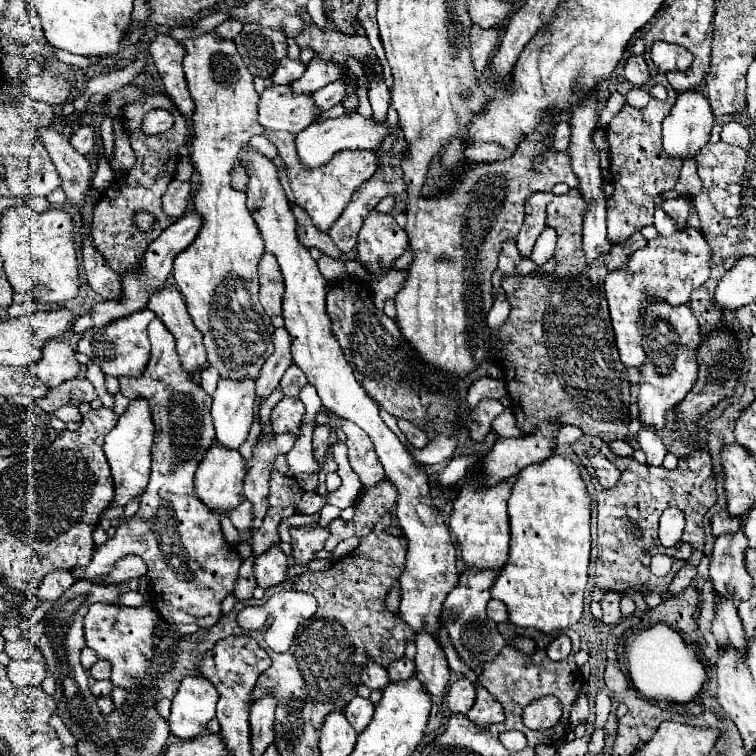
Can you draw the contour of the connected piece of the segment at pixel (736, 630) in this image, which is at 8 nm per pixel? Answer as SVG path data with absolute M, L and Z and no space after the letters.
M730 600L718 602L712 632L714 632L718 646L734 644L734 650L740 650L742 658L746 658L746 634L744 634L744 628L742 628L734 602L730 602Z

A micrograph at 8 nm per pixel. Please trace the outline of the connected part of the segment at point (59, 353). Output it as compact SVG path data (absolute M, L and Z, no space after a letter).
M50 340L42 348L42 358L30 366L30 372L46 386L54 388L70 378L80 376L82 366L78 364L76 352L62 340Z

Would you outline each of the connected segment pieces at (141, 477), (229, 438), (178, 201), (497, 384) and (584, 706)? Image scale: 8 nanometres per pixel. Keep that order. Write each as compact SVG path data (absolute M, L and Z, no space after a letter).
M136 398L130 402L126 414L120 416L116 428L112 428L106 436L104 442L104 452L112 470L112 480L114 480L114 500L110 508L116 506L126 506L130 500L138 498L150 478L150 448L152 448L152 438L154 438L154 424L152 424L152 414L150 406L146 400Z
M250 378L244 382L218 382L216 392L212 394L212 420L218 446L238 450L246 442L250 426L254 422L254 396L256 382Z
M174 178L170 182L170 188L166 190L166 194L162 196L164 212L172 218L180 218L186 212L190 198L192 198L192 184Z
M480 378L474 382L468 390L468 404L474 408L482 398L496 398L502 400L506 396L506 384L504 380L494 380L494 378Z
M580 694L580 696L576 698L576 704L574 704L572 710L570 710L569 728L574 730L580 722L588 721L589 717L590 704L588 704L588 698L586 698L584 694Z

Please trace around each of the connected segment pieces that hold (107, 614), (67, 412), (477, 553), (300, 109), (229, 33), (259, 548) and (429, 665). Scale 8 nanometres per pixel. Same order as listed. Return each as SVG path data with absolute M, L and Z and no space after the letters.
M96 602L90 606L84 618L86 646L98 654L98 660L106 660L112 668L112 684L130 690L130 686L142 690L152 680L148 676L152 656L152 632L160 622L160 614L152 602L144 602L138 608L124 608L116 604Z
M62 406L54 412L54 416L58 416L62 422L78 422L82 418L80 410L76 406Z
M500 482L494 488L480 488L478 484L466 484L460 496L452 504L450 530L454 532L460 548L460 558L468 568L500 572L508 562L508 512L506 502L510 488Z
M268 84L258 102L258 122L268 130L298 134L318 116L312 94L292 94L288 84Z
M226 20L226 22L222 22L218 28L216 28L216 32L222 36L222 38L228 38L228 40L232 40L240 30L242 30L242 26L244 26L244 22L238 22L238 20Z
M258 530L254 536L252 536L252 546L254 546L254 556L260 556L260 554L264 554L266 550L270 550L270 547L274 545L279 545L280 543L274 544L280 540L279 532L278 536L268 536L268 534L264 534L262 530Z
M418 632L416 648L418 648L416 658L414 658L416 670L418 670L416 676L432 698L432 710L430 710L428 726L424 730L424 734L430 734L442 726L442 718L444 718L442 696L444 696L444 688L450 678L450 668L448 668L444 650L440 650L440 644L430 634Z

